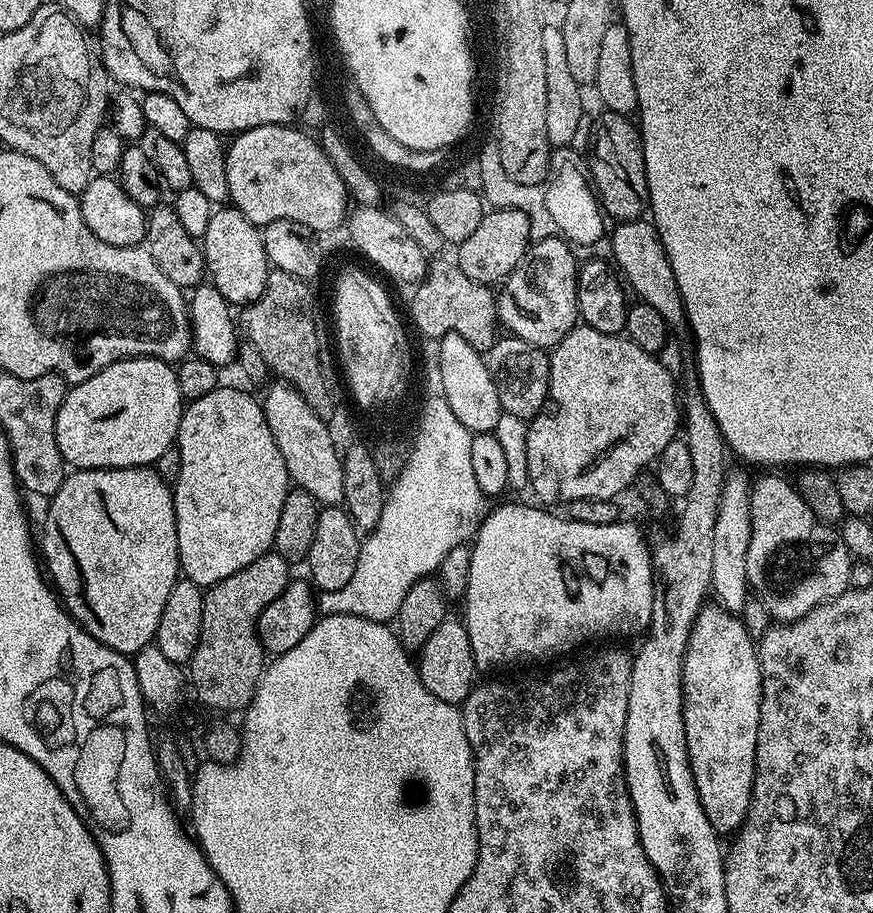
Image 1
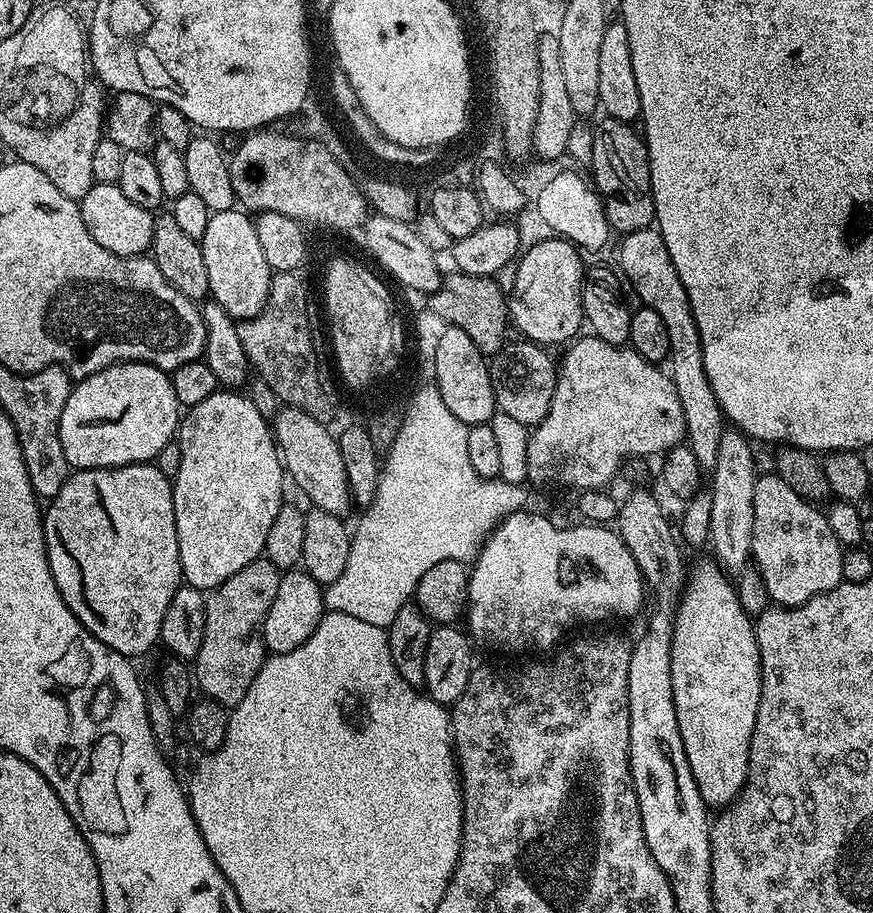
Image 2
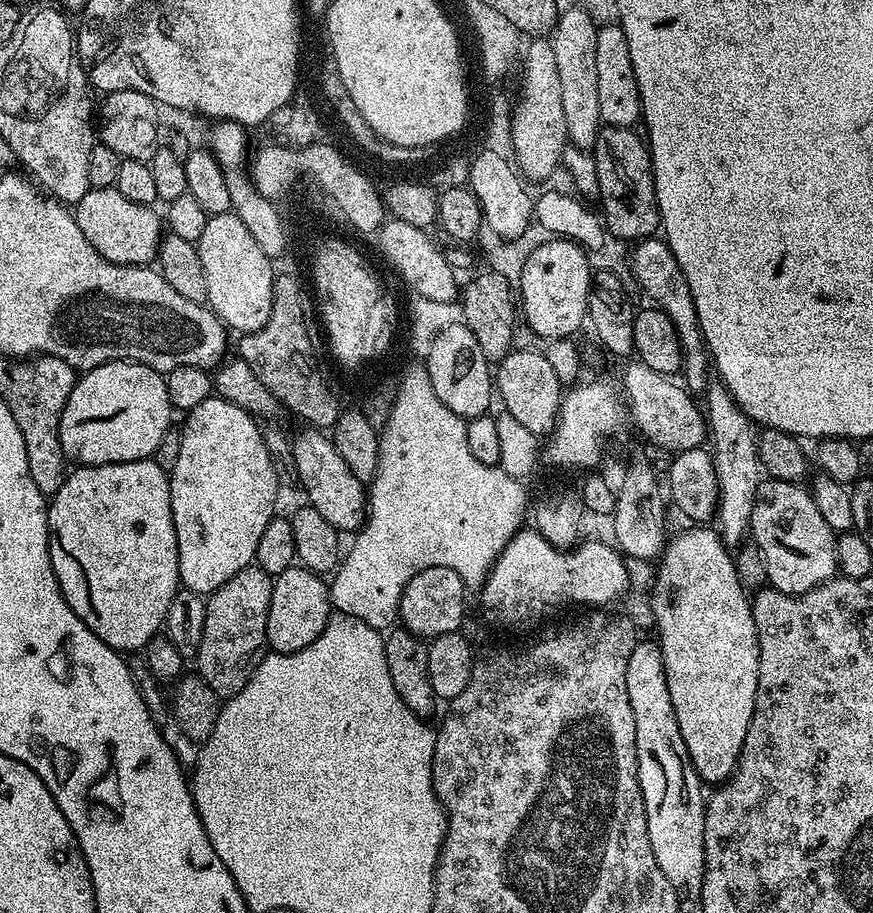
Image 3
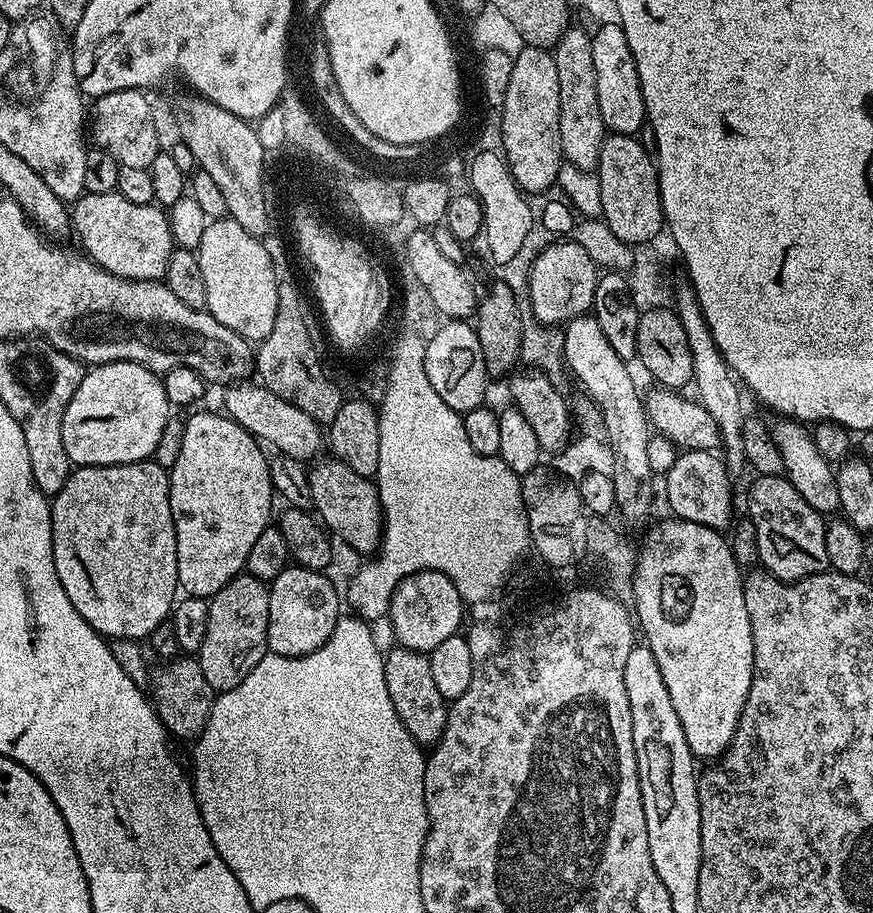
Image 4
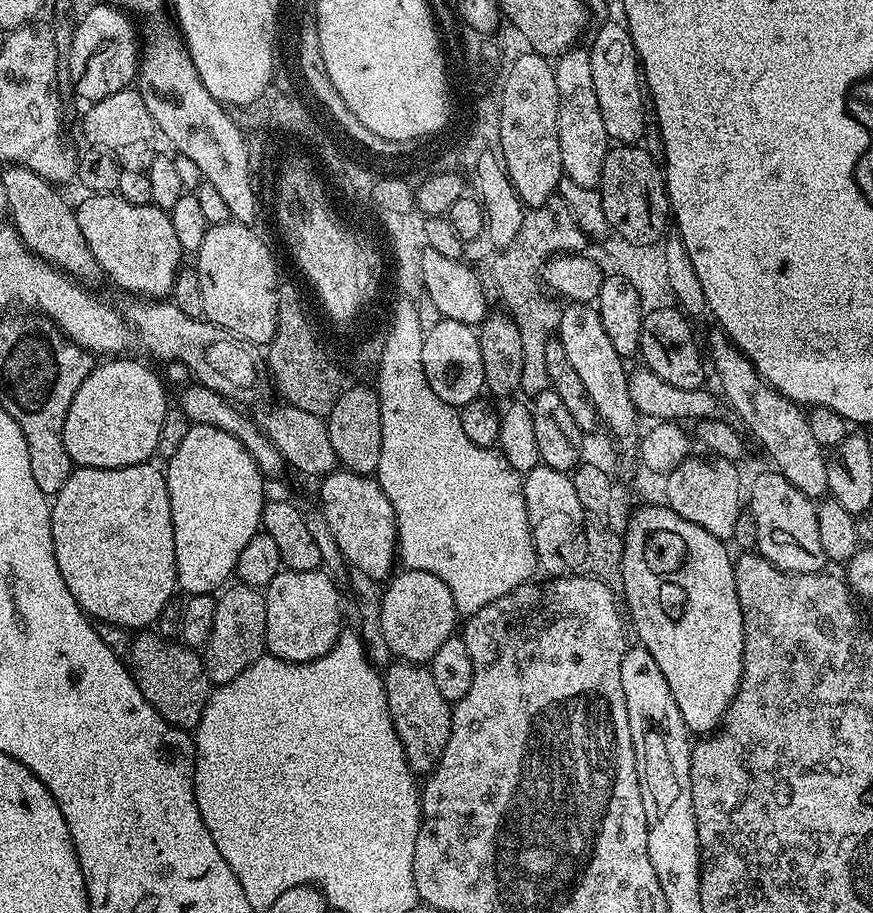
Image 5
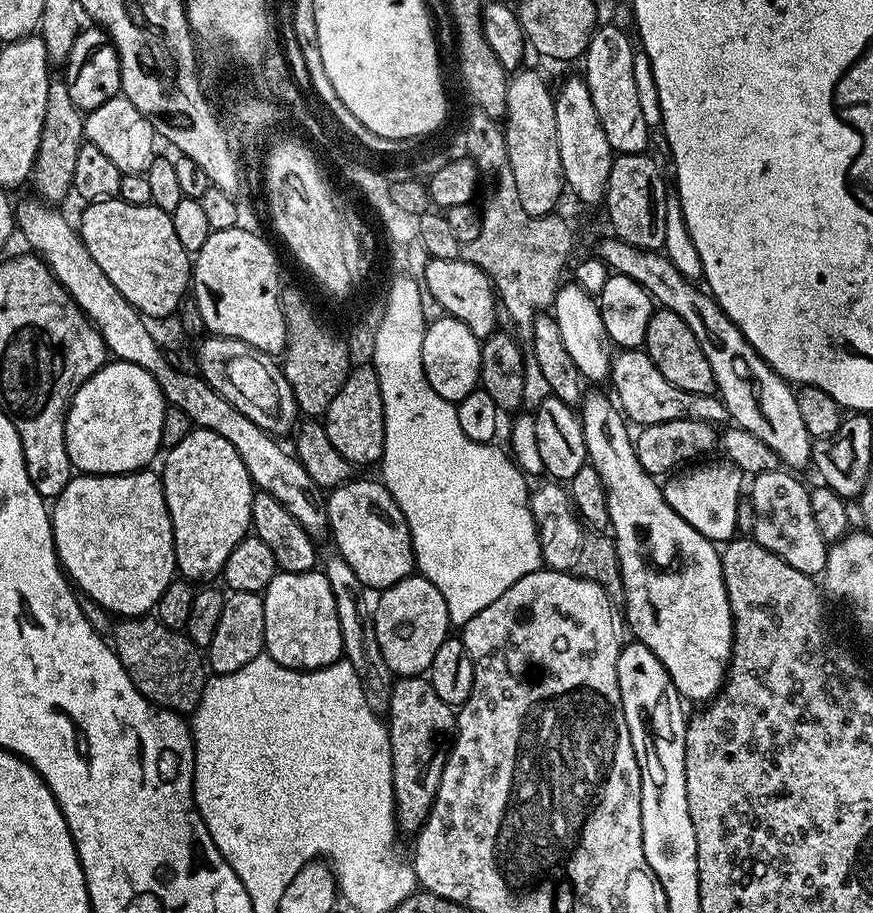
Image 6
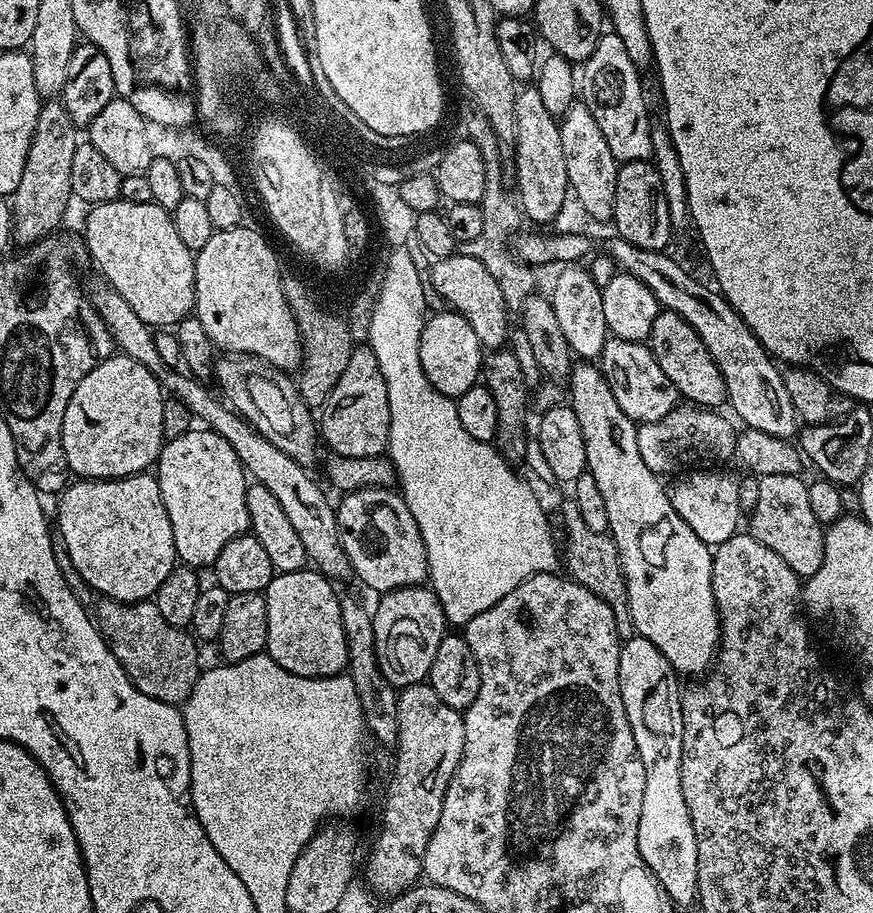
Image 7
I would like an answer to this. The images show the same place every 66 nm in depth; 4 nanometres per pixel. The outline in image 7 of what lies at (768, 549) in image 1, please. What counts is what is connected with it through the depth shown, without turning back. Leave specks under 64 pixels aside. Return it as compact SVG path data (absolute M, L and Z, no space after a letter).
M770 474L759 477L757 484L760 485L756 488L756 501L752 504L752 525L750 525L752 536L758 538L762 546L770 546L770 550L774 550L774 554L778 554L778 558L782 558L782 562L786 562L786 566L790 566L790 570L794 570L797 576L801 578L813 576L818 566L822 566L824 528L818 522L818 518L814 518L814 513L810 511L807 483L800 476Z

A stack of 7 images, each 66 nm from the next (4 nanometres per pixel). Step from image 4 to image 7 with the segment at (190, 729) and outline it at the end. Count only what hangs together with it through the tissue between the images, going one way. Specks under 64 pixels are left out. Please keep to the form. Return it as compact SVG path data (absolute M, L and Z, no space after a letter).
M104 598L95 605L94 619L108 649L118 658L133 686L158 702L183 705L202 671L197 641L185 629L170 626L152 600L123 604Z

